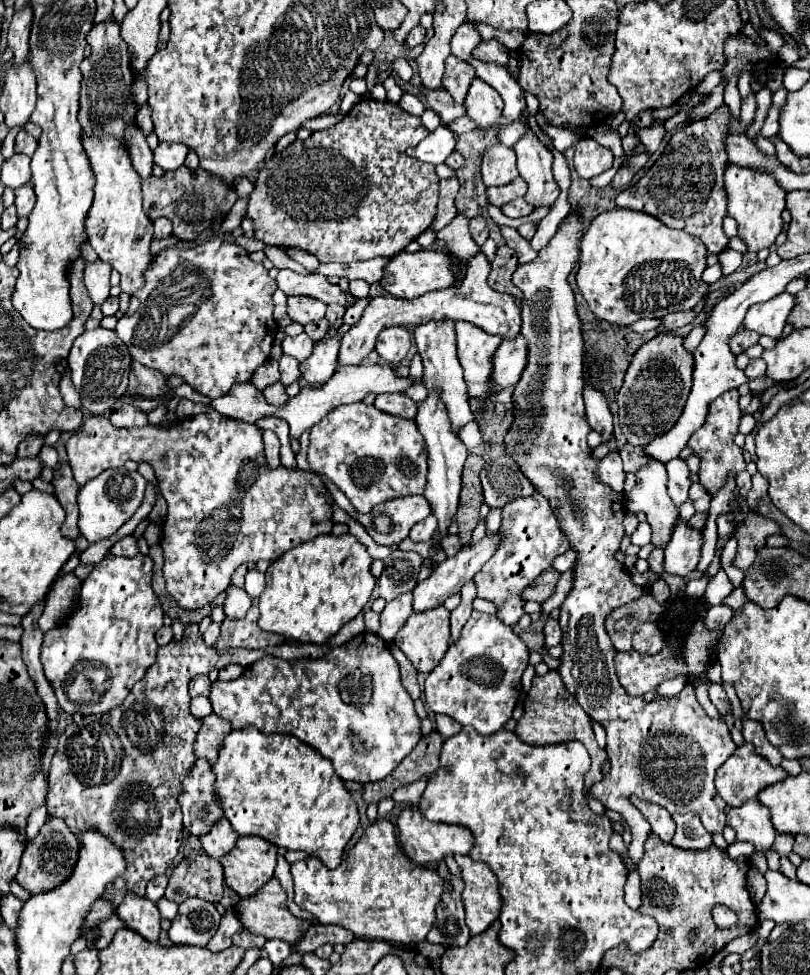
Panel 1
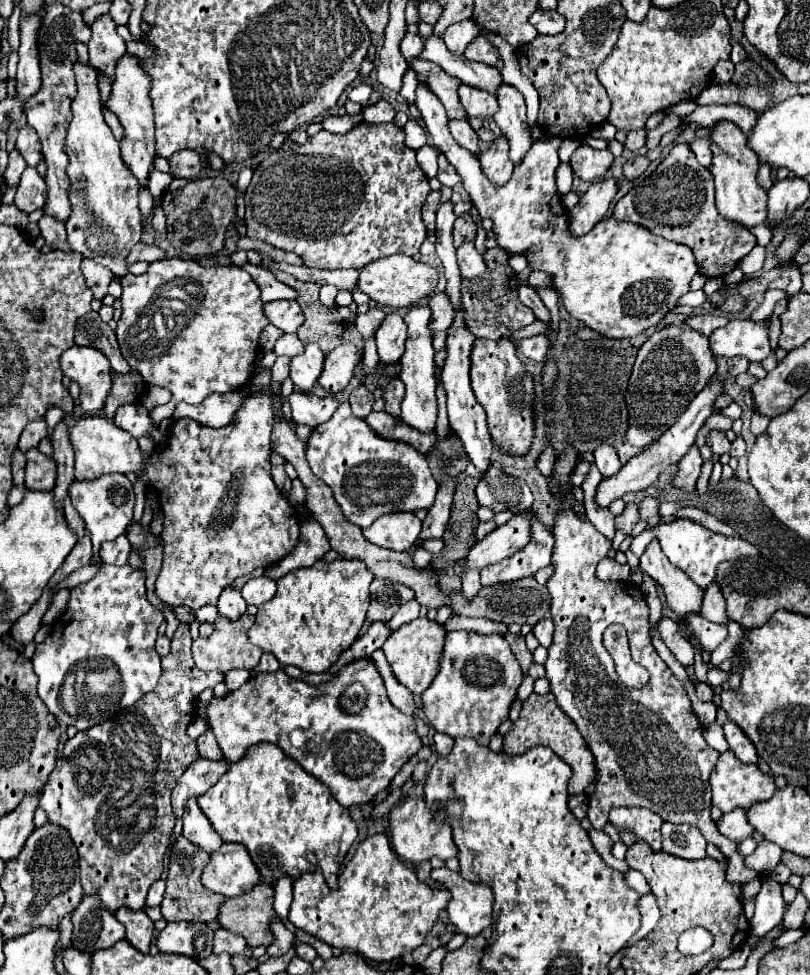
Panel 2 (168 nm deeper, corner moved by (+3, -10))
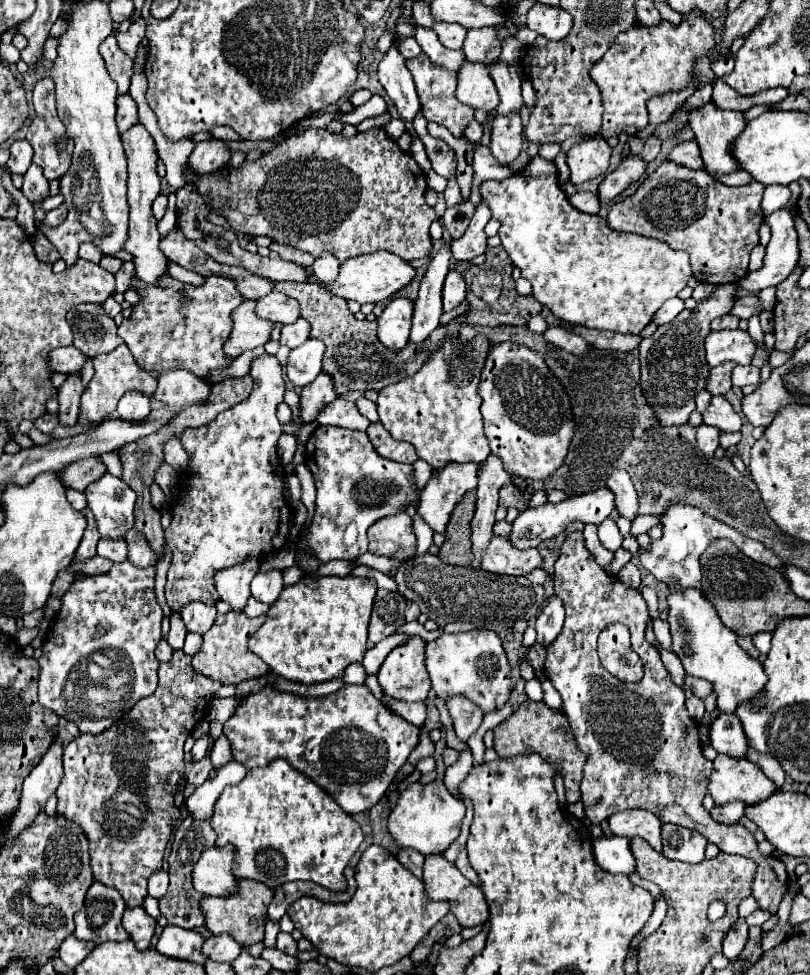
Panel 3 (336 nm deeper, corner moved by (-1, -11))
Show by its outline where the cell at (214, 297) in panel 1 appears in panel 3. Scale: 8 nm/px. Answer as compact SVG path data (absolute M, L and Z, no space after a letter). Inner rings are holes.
M134 276L132 284L140 294L140 302L132 306L132 316L120 324L118 336L130 348L140 368L156 374L168 372L172 368L182 368L192 372L194 376L200 376L202 380L210 380L214 370L224 370L232 364L232 358L224 352L224 344L228 342L228 334L232 332L232 312L238 308L238 304L244 302L244 296L236 292L236 282L232 278L206 276L202 286L192 286L172 276L160 276L156 284L144 284L138 276Z

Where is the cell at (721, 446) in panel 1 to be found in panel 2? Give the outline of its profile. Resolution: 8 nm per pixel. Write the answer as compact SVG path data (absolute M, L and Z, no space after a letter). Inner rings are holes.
M712 431L706 443L708 443L708 447L712 449L712 453L716 453L716 455L722 455L722 453L726 453L726 451L730 449L730 441L728 441L726 435L720 433L720 431Z

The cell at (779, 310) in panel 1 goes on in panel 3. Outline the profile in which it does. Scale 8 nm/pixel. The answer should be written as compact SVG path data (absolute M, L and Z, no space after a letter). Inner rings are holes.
M720 330L710 332L706 338L706 358L710 366L718 366L726 360L748 366L754 358L756 342L746 330Z

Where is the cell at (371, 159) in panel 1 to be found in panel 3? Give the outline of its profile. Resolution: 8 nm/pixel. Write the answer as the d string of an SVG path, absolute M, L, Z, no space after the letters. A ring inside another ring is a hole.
M312 128L298 138L284 140L260 160L244 162L240 170L232 168L228 180L220 176L200 176L196 186L210 210L228 218L232 230L248 236L270 236L274 242L310 252L314 258L320 256L320 252L332 252L342 264L342 260L350 260L352 256L388 250L412 262L424 258L432 248L428 228L436 220L436 214L424 200L428 188L426 174L408 152L400 150L384 128L358 132L352 138Z

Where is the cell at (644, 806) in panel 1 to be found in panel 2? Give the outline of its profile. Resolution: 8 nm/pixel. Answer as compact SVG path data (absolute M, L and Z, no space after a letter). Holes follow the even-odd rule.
M620 807L610 809L610 825L614 825L618 831L626 829L632 831L638 839L646 841L652 849L662 849L662 819L650 809L644 807Z

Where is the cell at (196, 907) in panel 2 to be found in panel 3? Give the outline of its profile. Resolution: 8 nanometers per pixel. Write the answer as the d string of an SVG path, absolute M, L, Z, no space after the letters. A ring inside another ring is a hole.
M190 816L186 820L182 820L182 824L176 828L174 832L174 842L172 842L172 852L170 852L170 888L166 892L166 896L160 900L160 912L162 916L168 920L168 924L174 926L182 926L182 928L200 928L206 924L204 912L200 908L200 902L204 898L202 892L196 892L192 888L192 870L196 866L196 860L200 858L200 854L208 848L216 846L216 832L210 826L210 820L206 822L196 822Z

